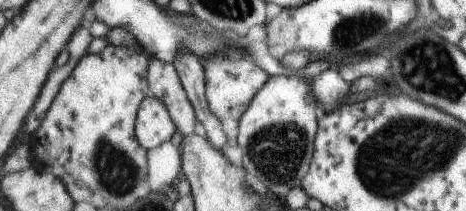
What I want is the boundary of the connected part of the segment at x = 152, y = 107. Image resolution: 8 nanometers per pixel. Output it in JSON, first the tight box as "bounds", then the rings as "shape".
{"bounds":[136,95,177,150],"shape":[[[153,95],[145,98],[138,111],[136,136],[147,150],[158,148],[171,141],[177,133],[177,125],[168,107]]]}

